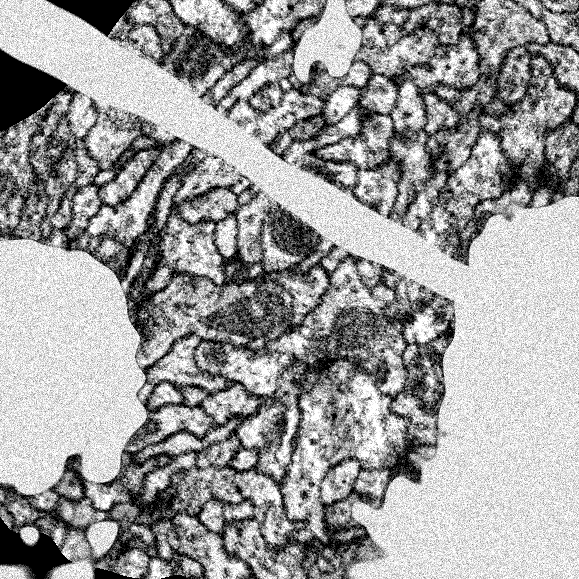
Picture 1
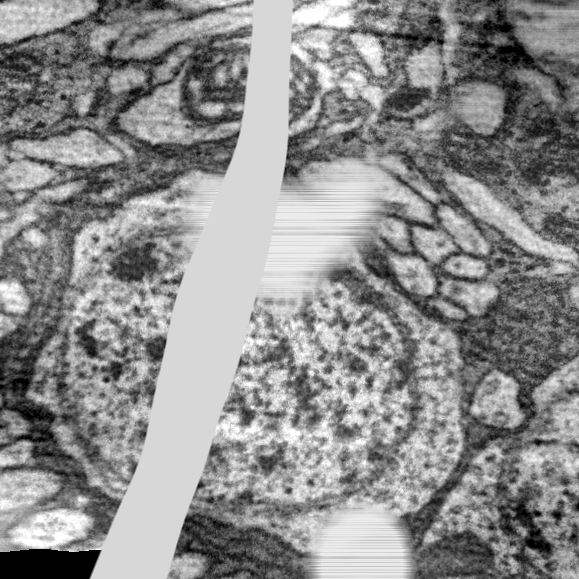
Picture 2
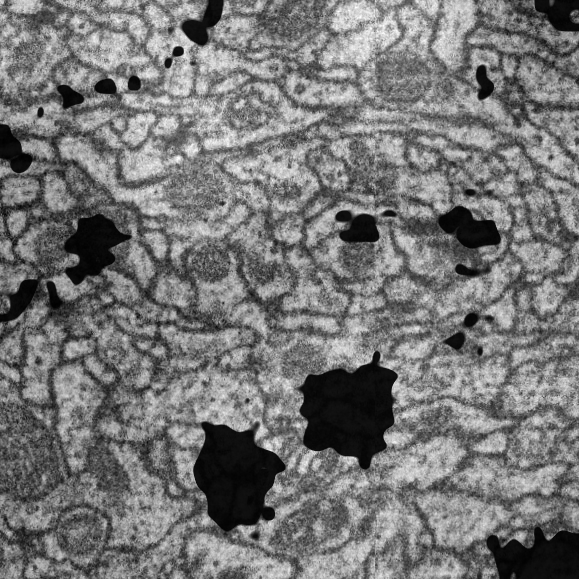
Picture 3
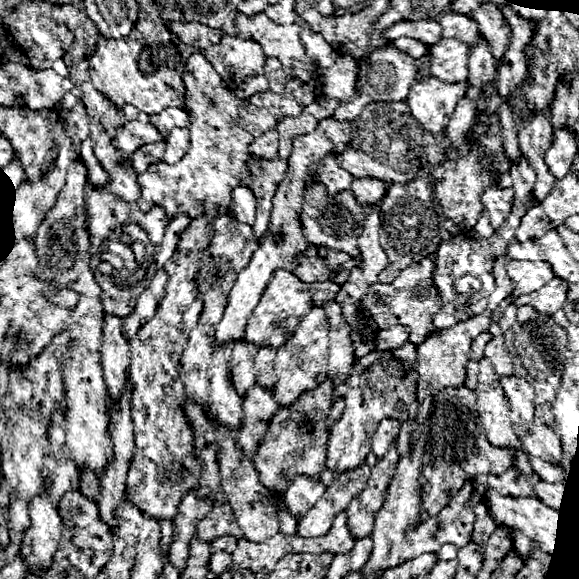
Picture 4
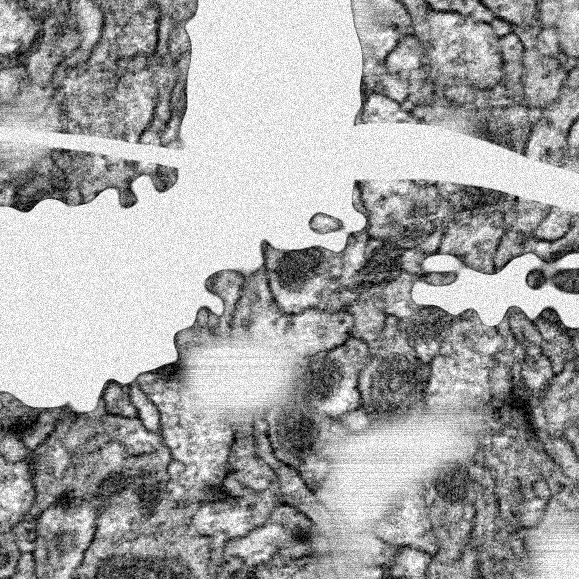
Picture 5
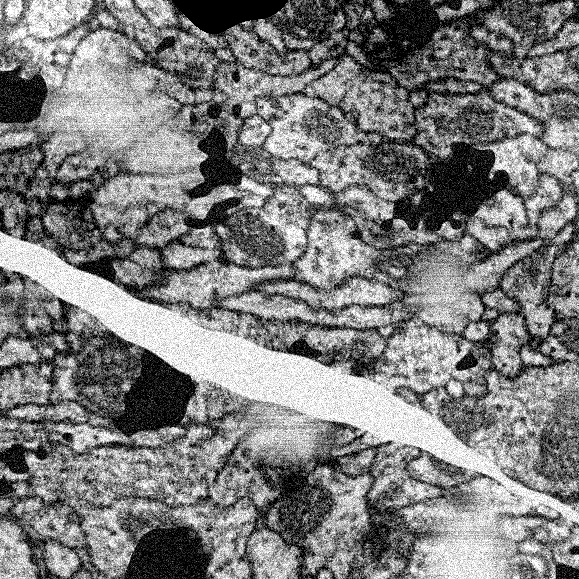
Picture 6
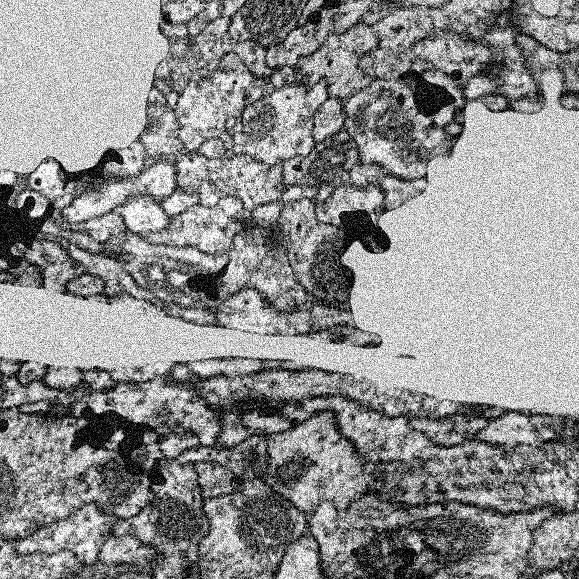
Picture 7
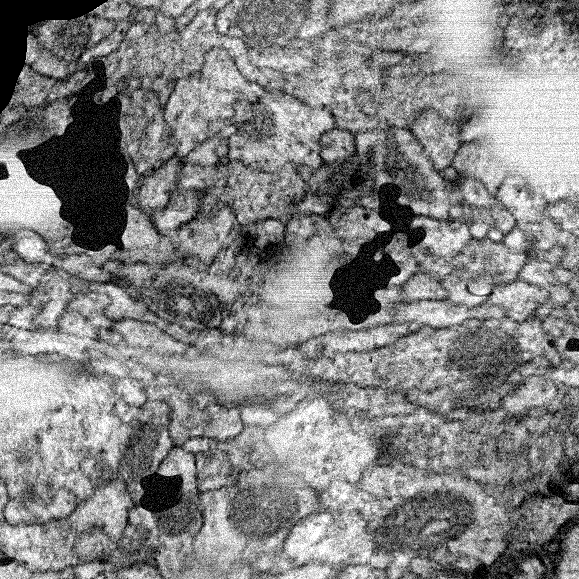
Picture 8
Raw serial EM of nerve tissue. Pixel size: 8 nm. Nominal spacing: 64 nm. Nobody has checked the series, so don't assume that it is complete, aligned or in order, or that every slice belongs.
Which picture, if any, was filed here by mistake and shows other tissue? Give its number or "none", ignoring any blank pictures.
2

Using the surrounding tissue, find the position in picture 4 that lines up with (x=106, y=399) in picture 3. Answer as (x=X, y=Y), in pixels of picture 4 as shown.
(x=219, y=80)

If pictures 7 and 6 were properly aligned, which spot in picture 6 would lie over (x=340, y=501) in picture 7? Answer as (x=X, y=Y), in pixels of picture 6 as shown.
(x=228, y=497)

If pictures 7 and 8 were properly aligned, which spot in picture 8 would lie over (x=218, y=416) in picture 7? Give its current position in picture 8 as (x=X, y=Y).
(x=222, y=409)

